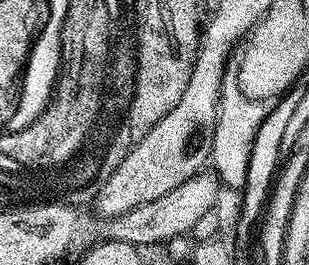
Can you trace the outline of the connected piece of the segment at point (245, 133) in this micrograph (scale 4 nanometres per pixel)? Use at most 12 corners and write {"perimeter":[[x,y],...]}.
{"perimeter":[[240,49],[221,86],[211,163],[242,190],[252,145],[276,99],[239,89]]}

